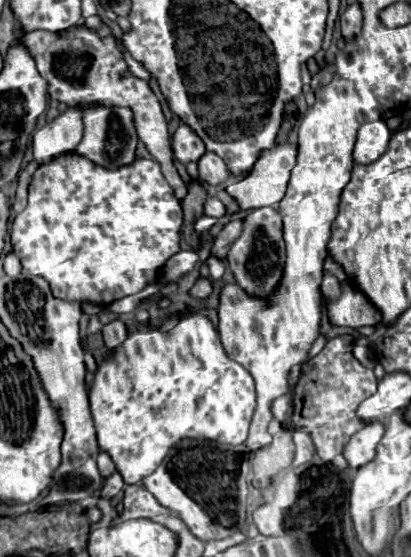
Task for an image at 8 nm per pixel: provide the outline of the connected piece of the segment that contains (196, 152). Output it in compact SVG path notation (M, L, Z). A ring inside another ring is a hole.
M180 125L172 139L172 151L182 165L188 165L192 161L198 161L206 153L206 147L188 125Z

